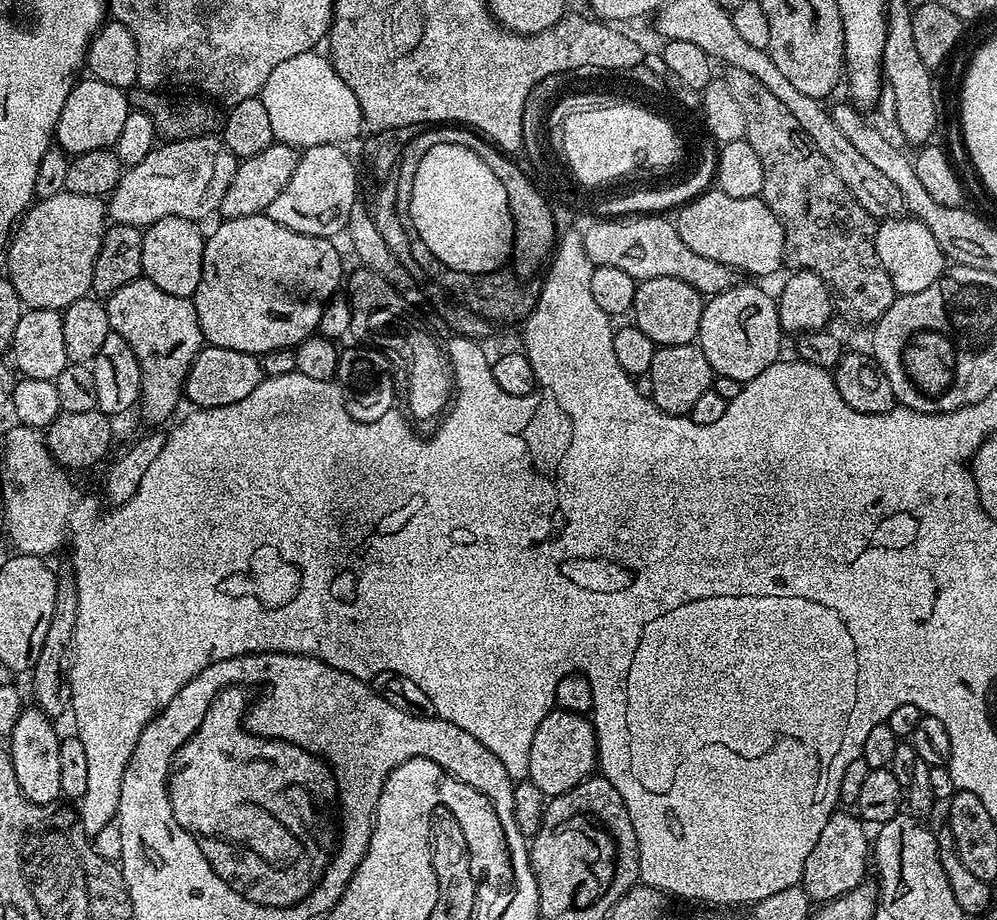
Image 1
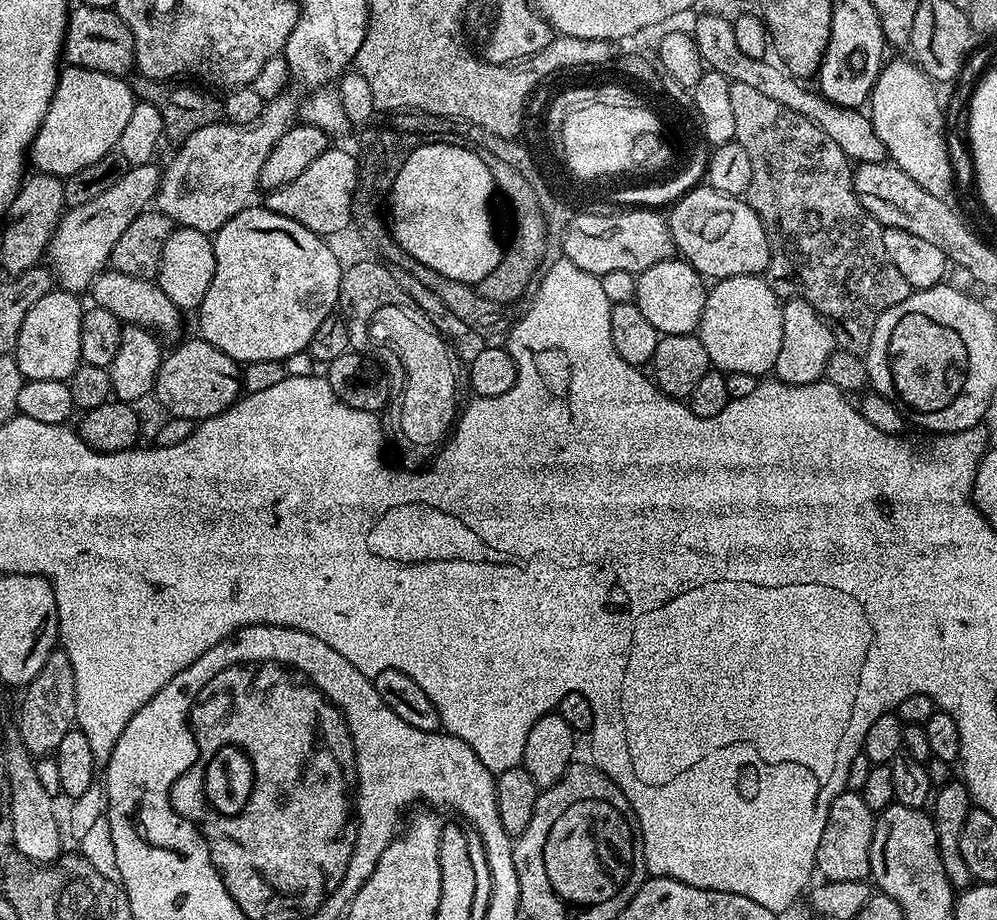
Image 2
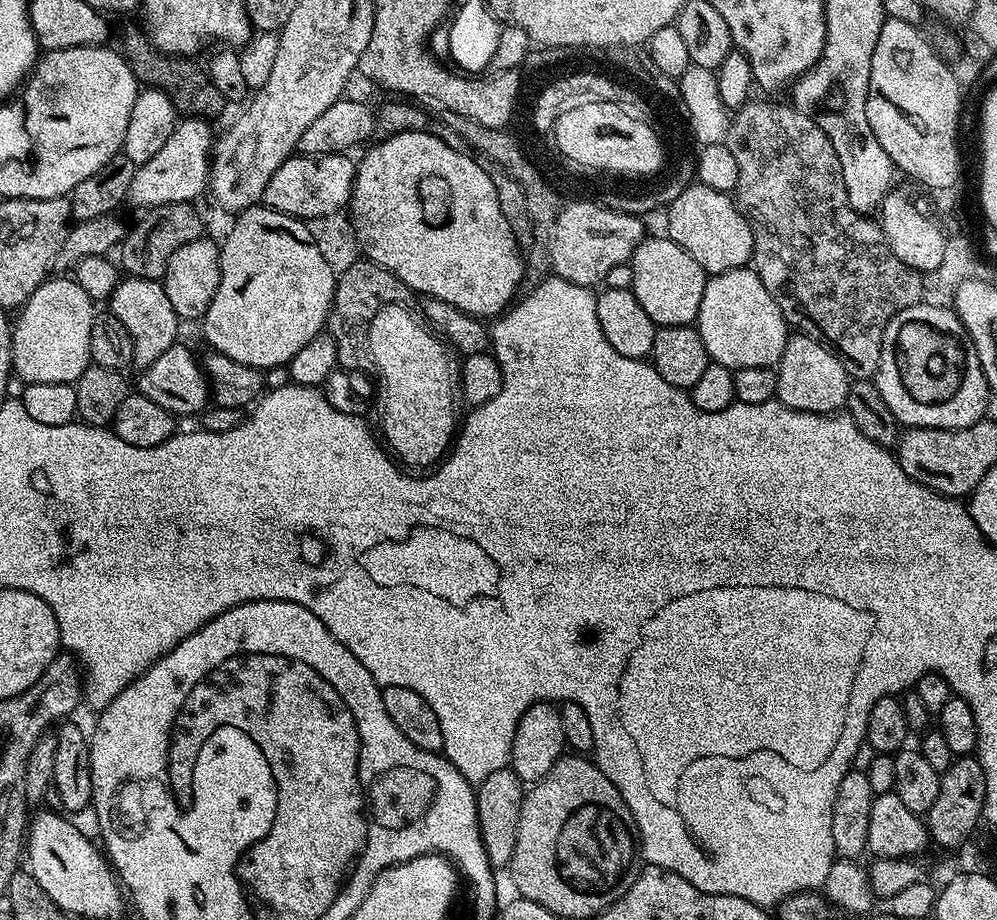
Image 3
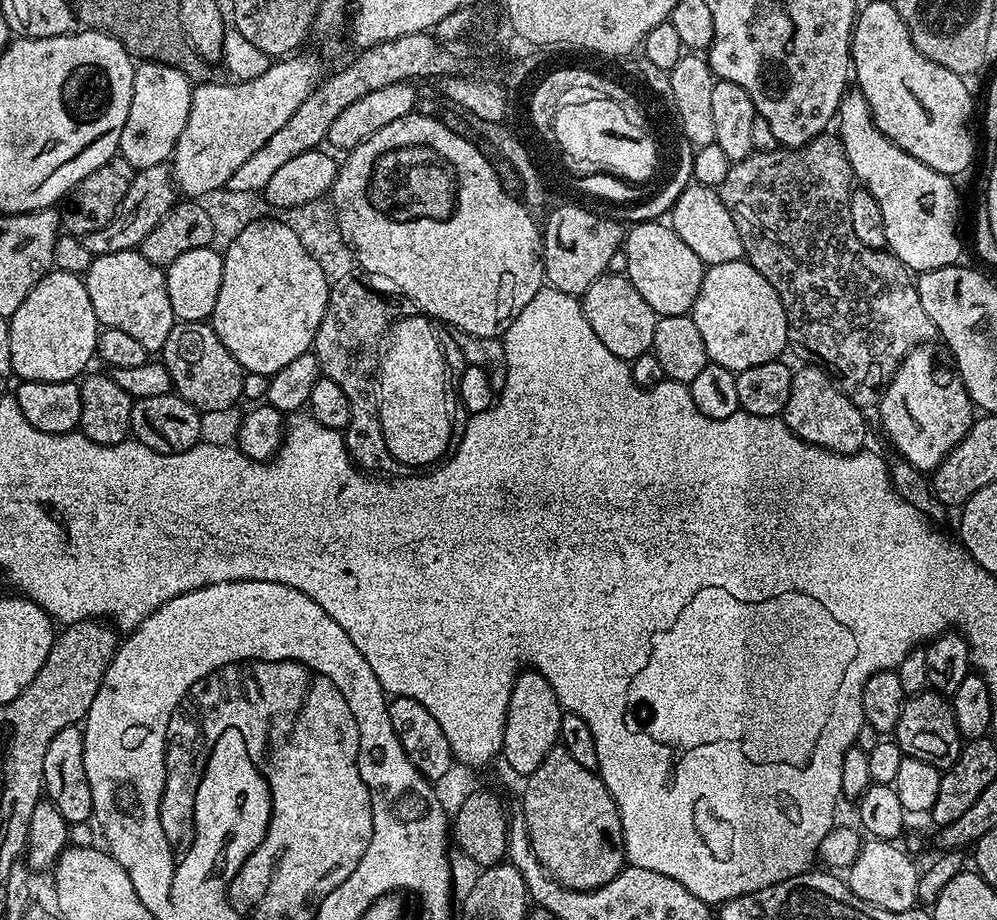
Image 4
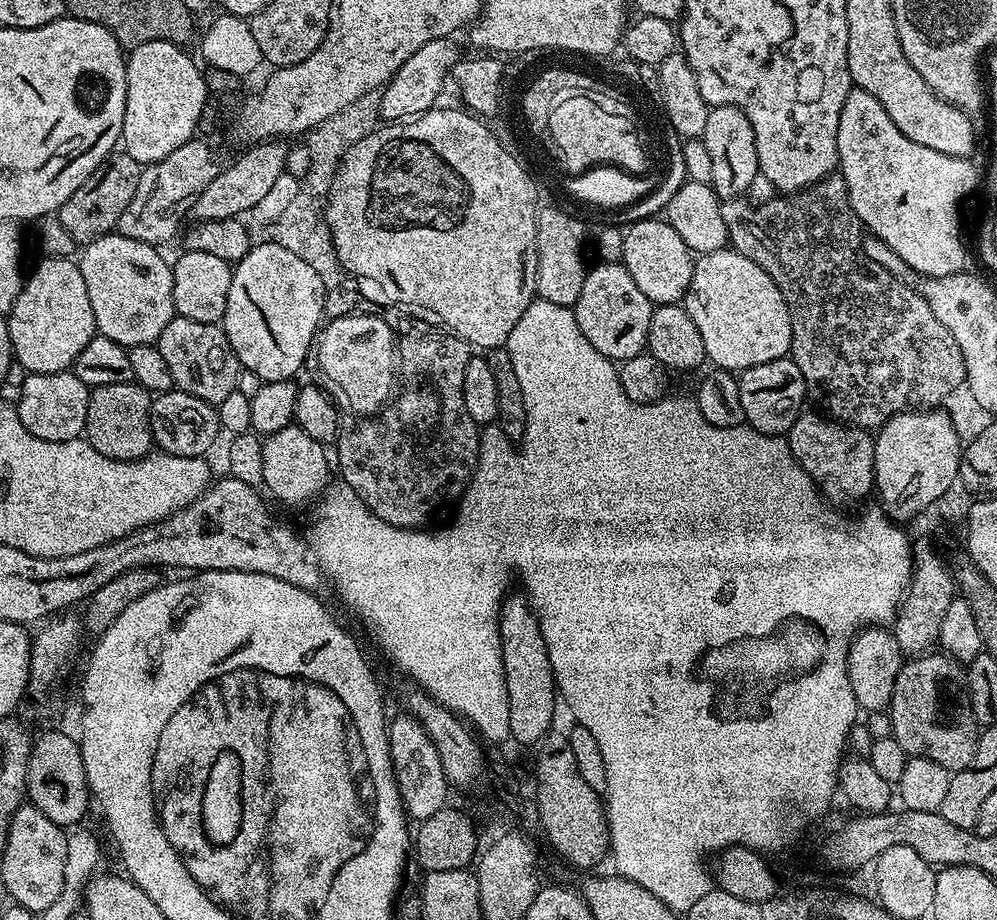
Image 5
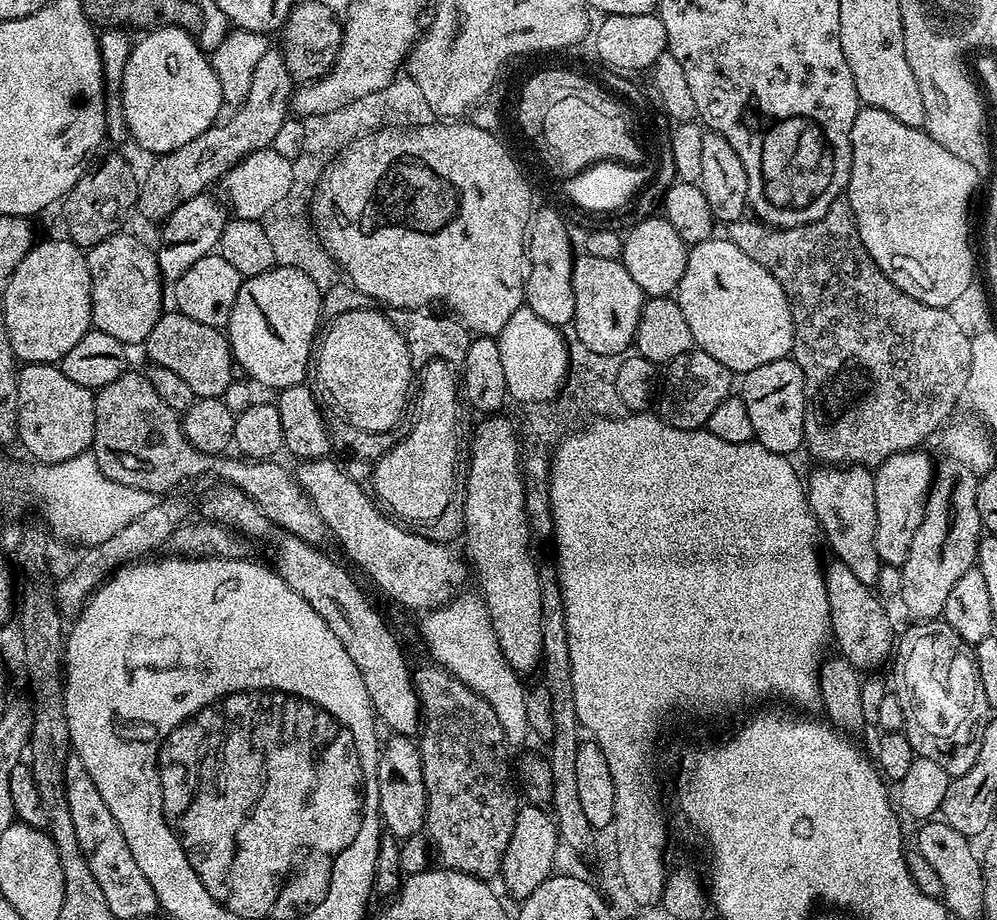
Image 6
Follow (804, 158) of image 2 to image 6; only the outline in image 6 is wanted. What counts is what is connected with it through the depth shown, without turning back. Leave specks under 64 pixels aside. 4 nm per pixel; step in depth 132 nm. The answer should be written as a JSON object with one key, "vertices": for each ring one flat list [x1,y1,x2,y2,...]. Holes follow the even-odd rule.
{"vertices":[[847,199,836,200,818,218,809,224,794,226,793,228,774,228,771,224,765,224,755,218,741,218,727,225,726,238,742,250,742,254,750,254,758,266,762,266,782,286,782,290,788,295,788,304,792,307,792,323,794,331,792,334,791,359,802,370,804,375,804,443,810,455,816,462,823,462,828,466,879,466,886,458,890,458,899,452,910,452,921,447,920,444,927,436,936,432,936,427,951,414,956,408,956,399,965,395,967,379,970,375,971,342,972,337,964,330,946,308,935,308,926,306,910,294,898,290,890,278,876,265,874,258,866,250,862,238,858,234,856,219,852,213]]}

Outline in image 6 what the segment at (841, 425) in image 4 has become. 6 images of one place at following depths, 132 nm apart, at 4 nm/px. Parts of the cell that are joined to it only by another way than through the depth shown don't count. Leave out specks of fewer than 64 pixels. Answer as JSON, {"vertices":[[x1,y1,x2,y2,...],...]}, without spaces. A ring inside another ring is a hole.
{"vertices":[[816,466,806,476,808,505,826,544,832,547,831,555,846,562,858,577,858,582,875,585,880,578,881,563,874,534,878,526,878,506,874,502,875,475,864,466]]}

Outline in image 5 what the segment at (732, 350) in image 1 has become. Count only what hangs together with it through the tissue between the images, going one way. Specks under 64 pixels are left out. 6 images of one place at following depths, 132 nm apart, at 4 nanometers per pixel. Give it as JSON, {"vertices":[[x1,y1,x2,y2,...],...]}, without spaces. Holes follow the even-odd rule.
{"vertices":[[731,246,717,252,703,253,695,261,694,274,682,303,690,318,694,318,698,334,702,334,705,357,713,360,717,369,739,374,750,366,762,366,762,362,783,360,789,355,792,347,792,316,788,313,783,294,778,290,774,278,770,278,770,274,766,274,758,262,750,262,750,258]]}

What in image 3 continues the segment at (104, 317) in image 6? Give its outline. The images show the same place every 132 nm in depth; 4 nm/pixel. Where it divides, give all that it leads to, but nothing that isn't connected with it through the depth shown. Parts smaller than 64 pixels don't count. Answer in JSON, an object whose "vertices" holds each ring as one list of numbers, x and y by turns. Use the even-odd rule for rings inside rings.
{"vertices":[[128,276,117,284,106,304,114,314,114,318,118,318,118,322,122,322,126,330,130,330,134,346,132,364,137,369,143,370,146,366,150,366,150,362,166,354,170,346,178,343,179,336,176,335,180,332,182,321,174,314,174,306,170,306,170,298,166,298,166,290,161,281]]}

